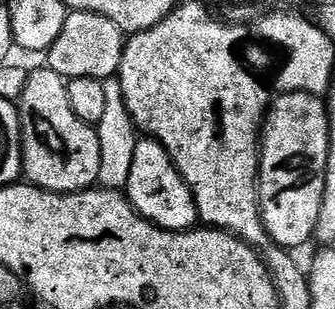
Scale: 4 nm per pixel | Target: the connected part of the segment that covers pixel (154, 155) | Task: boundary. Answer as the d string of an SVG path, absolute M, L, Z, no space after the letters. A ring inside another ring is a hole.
M141 137L134 148L126 197L147 222L153 222L163 230L191 230L197 225L194 196L178 168L172 163L172 157L166 152L166 148L162 148L162 144L154 138Z

